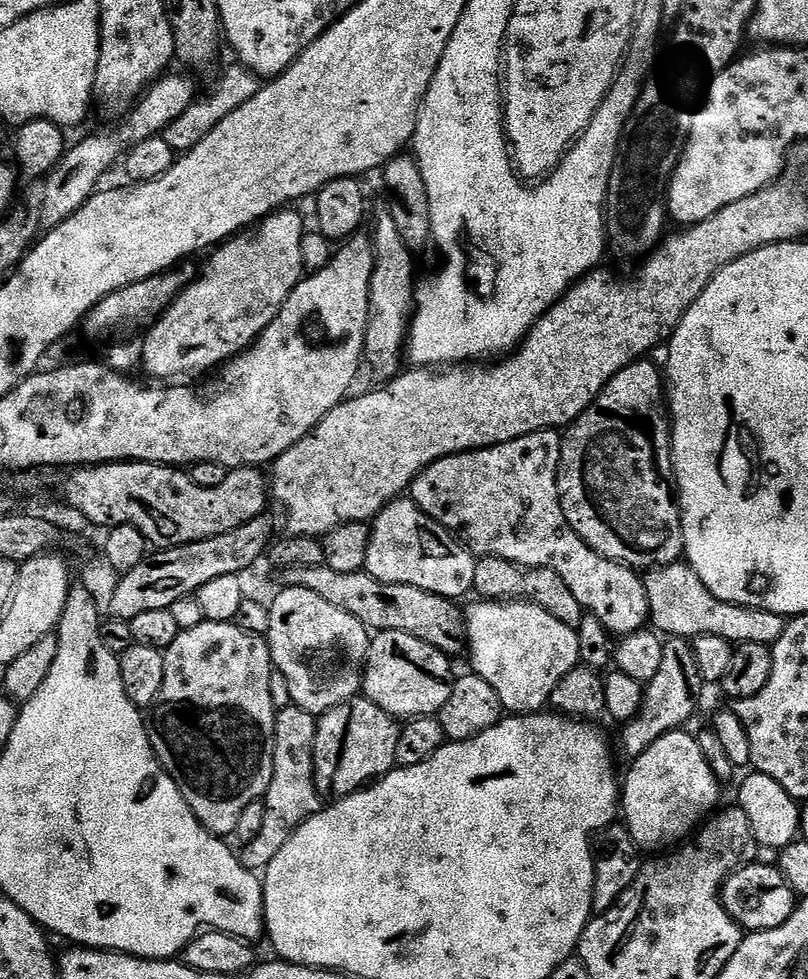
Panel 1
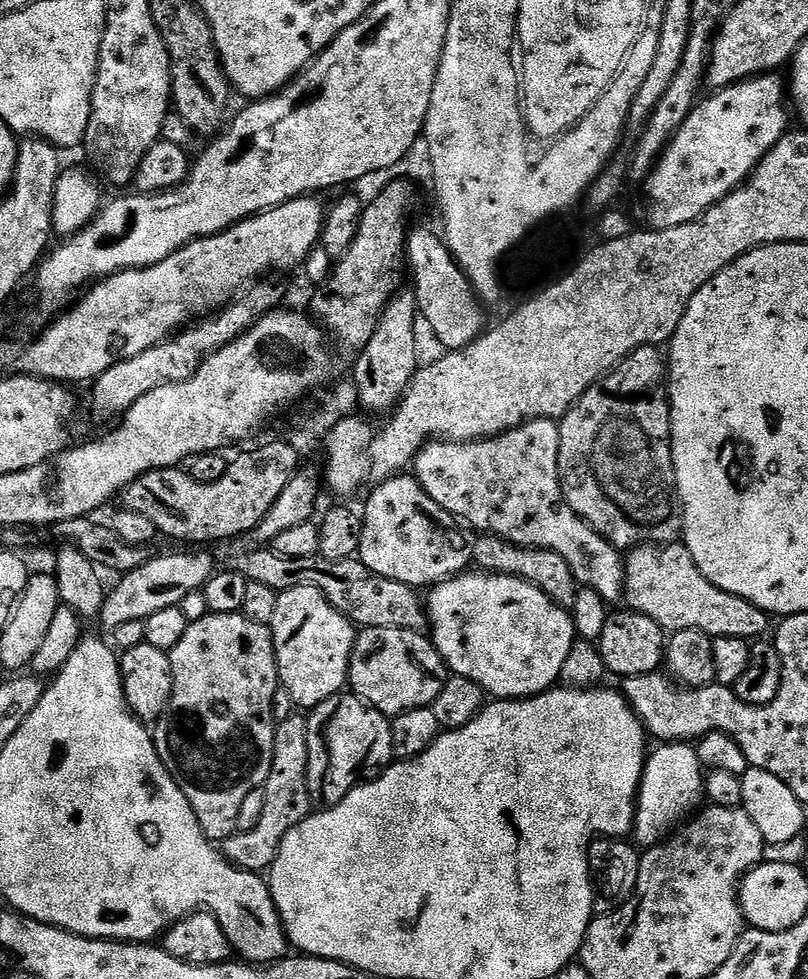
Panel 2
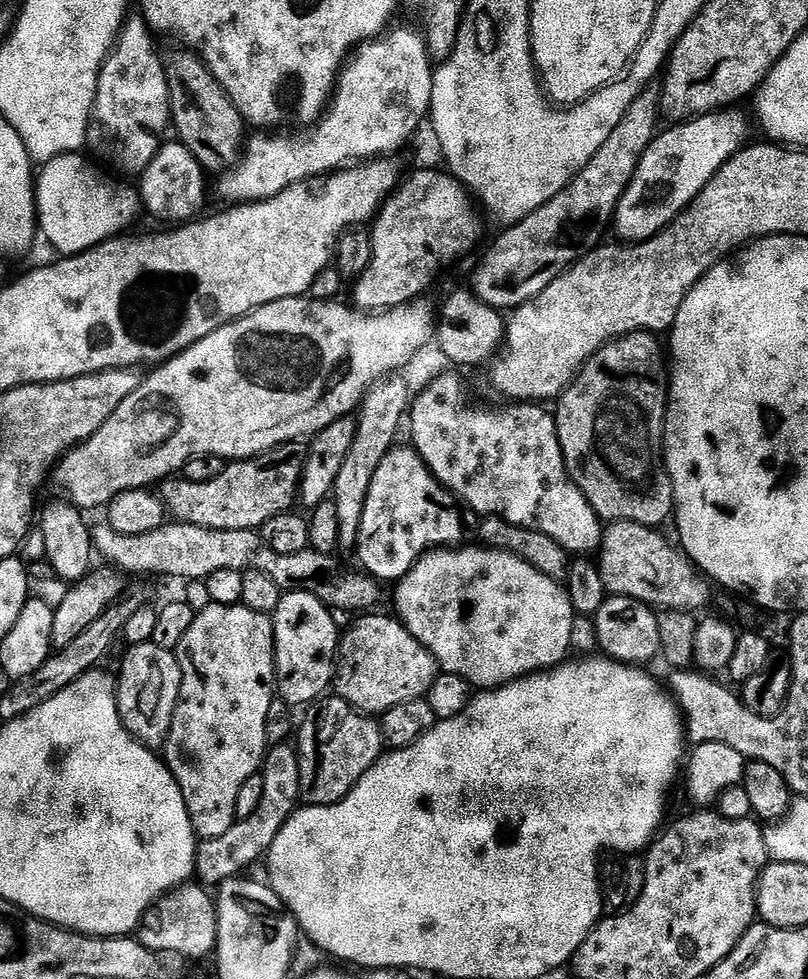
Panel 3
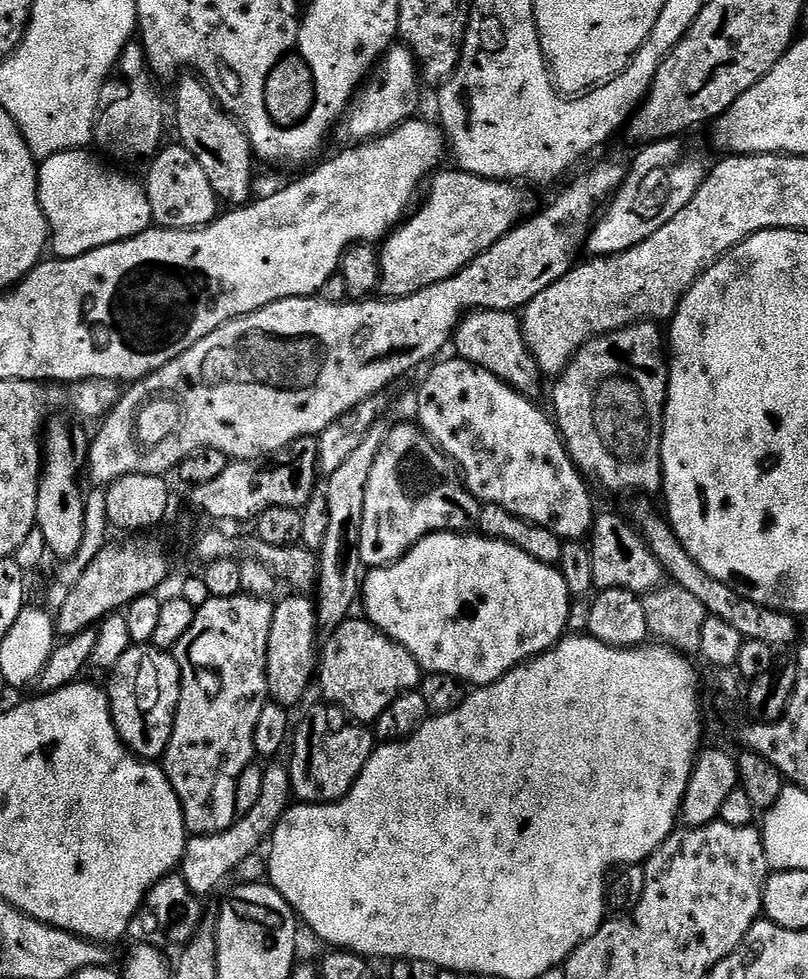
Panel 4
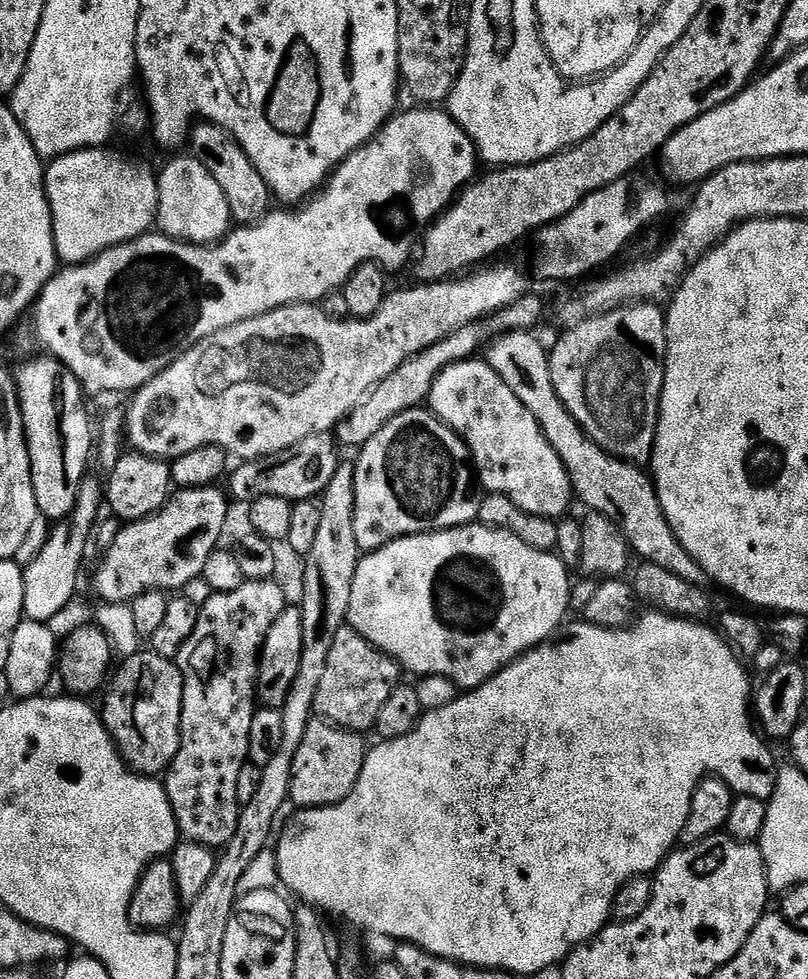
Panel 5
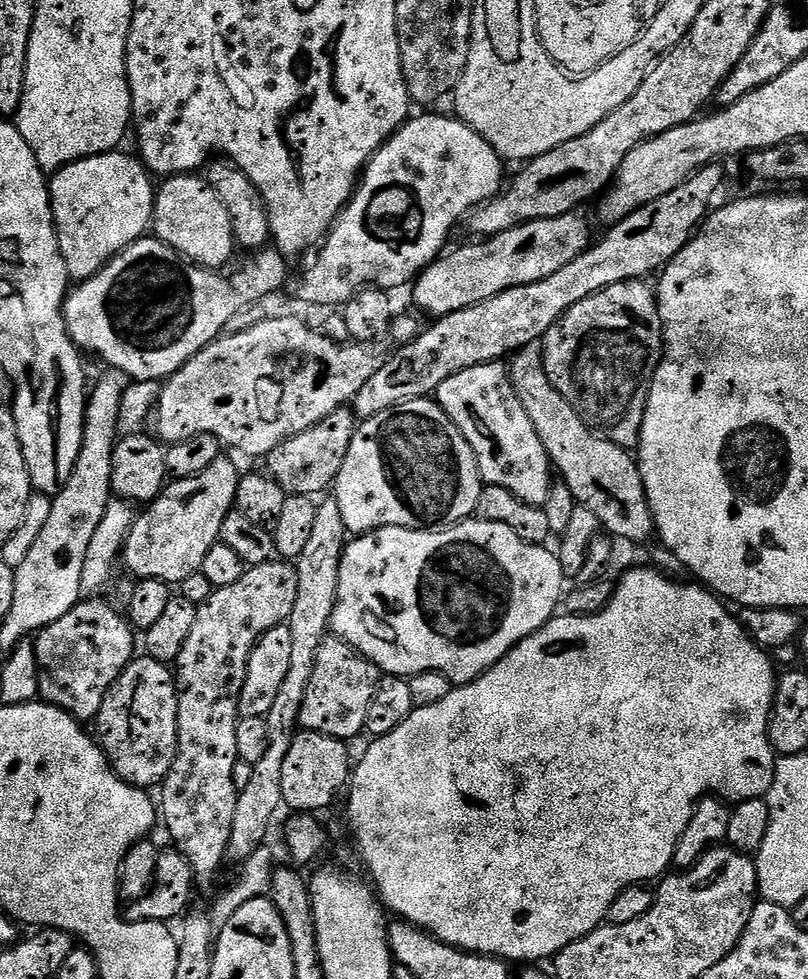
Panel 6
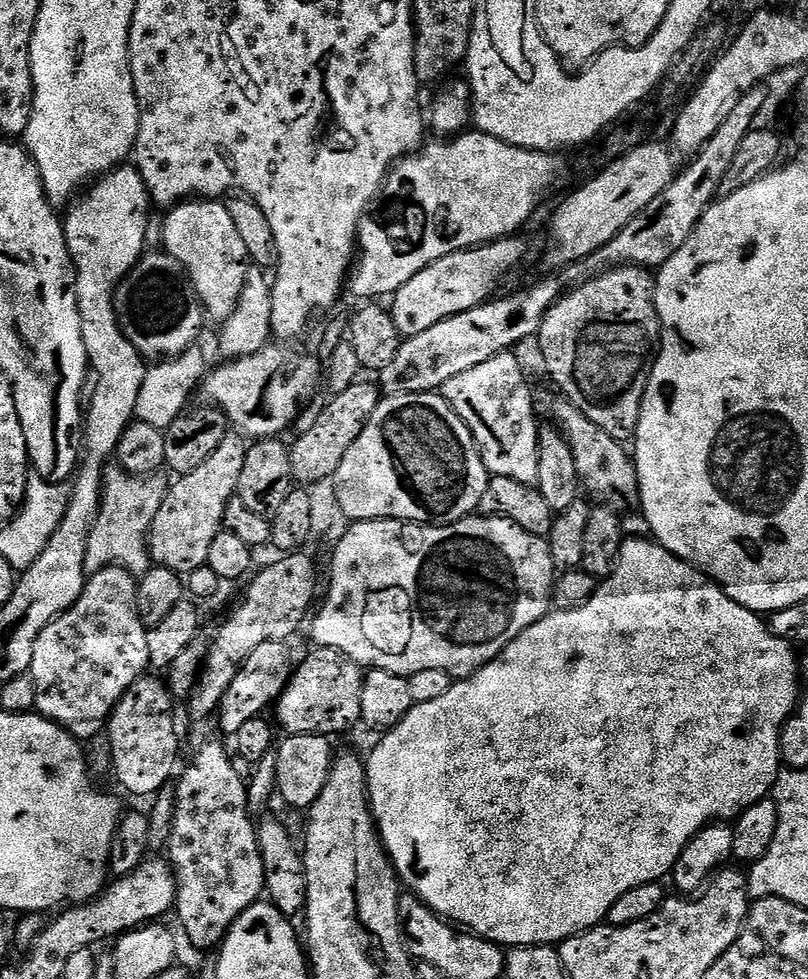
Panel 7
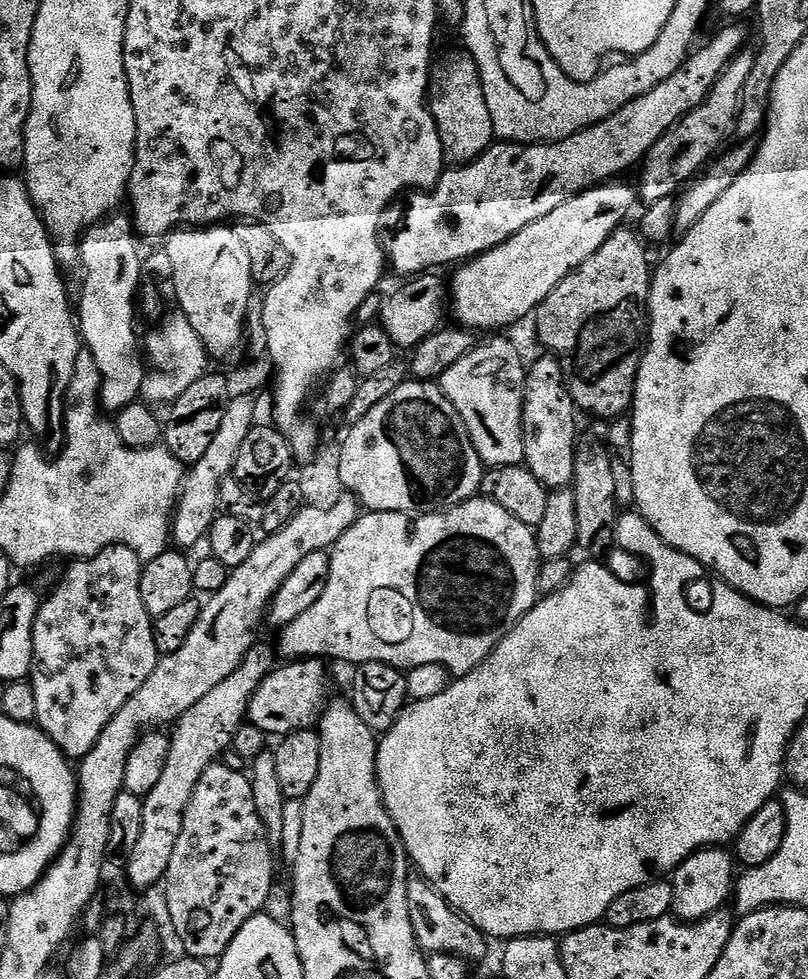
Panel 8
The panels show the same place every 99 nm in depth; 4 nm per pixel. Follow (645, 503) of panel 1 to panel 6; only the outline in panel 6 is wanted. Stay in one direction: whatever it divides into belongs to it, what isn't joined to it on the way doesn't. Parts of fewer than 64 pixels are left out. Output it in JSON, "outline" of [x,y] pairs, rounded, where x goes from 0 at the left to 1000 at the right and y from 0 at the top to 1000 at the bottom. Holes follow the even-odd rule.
{"outline":[[[776,286],[765,288],[765,292],[750,292],[740,300],[730,300],[730,304],[720,304],[675,341],[671,363],[681,390],[686,390],[696,407],[712,415],[730,436],[771,458],[782,460],[791,455],[807,387],[822,367],[822,334],[808,291],[797,286]]]}

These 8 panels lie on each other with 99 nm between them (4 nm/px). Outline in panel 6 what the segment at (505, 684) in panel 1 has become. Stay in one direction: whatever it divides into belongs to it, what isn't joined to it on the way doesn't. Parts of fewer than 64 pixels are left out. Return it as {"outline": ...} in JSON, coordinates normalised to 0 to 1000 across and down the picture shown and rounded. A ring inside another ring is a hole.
{"outline":[[[580,529],[574,531],[569,535],[561,535],[559,538],[548,541],[531,541],[528,539],[499,539],[498,537],[478,537],[476,539],[469,539],[462,543],[453,543],[442,546],[439,550],[432,551],[431,557],[426,559],[426,566],[423,568],[423,578],[418,584],[418,611],[416,612],[416,619],[413,621],[413,627],[411,628],[411,639],[408,642],[410,649],[416,650],[420,654],[427,654],[438,664],[443,664],[455,673],[458,676],[463,676],[472,687],[483,691],[499,691],[501,693],[509,693],[522,688],[524,686],[546,686],[552,688],[559,694],[561,700],[568,701],[571,699],[580,699],[590,695],[593,691],[599,689],[600,686],[605,686],[611,679],[615,678],[639,658],[646,657],[651,651],[661,649],[671,639],[676,639],[689,628],[691,622],[694,620],[696,614],[700,609],[700,589],[696,578],[693,577],[693,569],[687,563],[682,564],[682,559],[671,556],[657,556],[651,554],[646,550],[641,550],[641,545],[636,545],[636,541],[631,541],[631,537],[621,537],[616,533],[601,533],[593,529]]]}

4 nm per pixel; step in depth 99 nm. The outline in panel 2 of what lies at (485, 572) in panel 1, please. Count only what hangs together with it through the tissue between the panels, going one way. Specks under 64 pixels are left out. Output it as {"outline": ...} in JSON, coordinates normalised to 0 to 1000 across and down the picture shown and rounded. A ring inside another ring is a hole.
{"outline":[[[594,545],[588,550],[590,552],[585,551],[582,556],[584,576],[593,583],[646,590],[666,599],[666,603],[671,603],[671,607],[676,607],[676,611],[681,611],[691,620],[705,623],[710,619],[710,611],[715,604],[710,582],[705,582],[705,578],[700,578],[700,574],[691,566],[670,560],[647,560],[636,554],[626,554],[621,550],[603,545]]]}

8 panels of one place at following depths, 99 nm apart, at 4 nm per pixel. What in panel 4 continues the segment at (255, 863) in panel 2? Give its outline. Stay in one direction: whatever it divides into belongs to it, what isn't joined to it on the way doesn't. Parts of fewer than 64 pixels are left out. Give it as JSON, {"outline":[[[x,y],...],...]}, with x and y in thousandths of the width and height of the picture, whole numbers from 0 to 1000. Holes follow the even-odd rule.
{"outline":[[[337,778],[328,783],[324,811],[321,812],[314,827],[311,827],[306,834],[293,837],[291,842],[286,842],[281,848],[272,852],[234,853],[233,863],[228,865],[225,894],[241,915],[256,917],[306,874],[316,872],[317,866],[324,865],[323,867],[325,867],[329,859],[340,850],[344,840],[350,836],[353,829],[358,828],[364,817],[361,785],[355,779],[342,779],[347,778]]]}

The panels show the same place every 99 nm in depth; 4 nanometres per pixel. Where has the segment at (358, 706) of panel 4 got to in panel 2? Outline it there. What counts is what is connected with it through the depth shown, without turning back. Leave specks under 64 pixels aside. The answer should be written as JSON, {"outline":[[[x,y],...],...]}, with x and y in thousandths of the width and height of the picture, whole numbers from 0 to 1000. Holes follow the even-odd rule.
{"outline":[[[453,641],[438,656],[431,699],[443,714],[484,733],[502,725],[531,722],[547,709],[556,689],[554,679],[525,646]]]}

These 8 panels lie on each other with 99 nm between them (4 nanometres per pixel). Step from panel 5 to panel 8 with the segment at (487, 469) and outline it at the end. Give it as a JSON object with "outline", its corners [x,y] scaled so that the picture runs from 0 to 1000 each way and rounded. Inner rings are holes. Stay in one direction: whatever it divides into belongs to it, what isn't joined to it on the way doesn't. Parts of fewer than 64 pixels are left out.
{"outline":[[[634,347],[590,350],[557,378],[543,386],[542,395],[567,419],[572,431],[592,460],[594,471],[604,478],[649,474],[649,386],[651,368],[644,365]]]}

